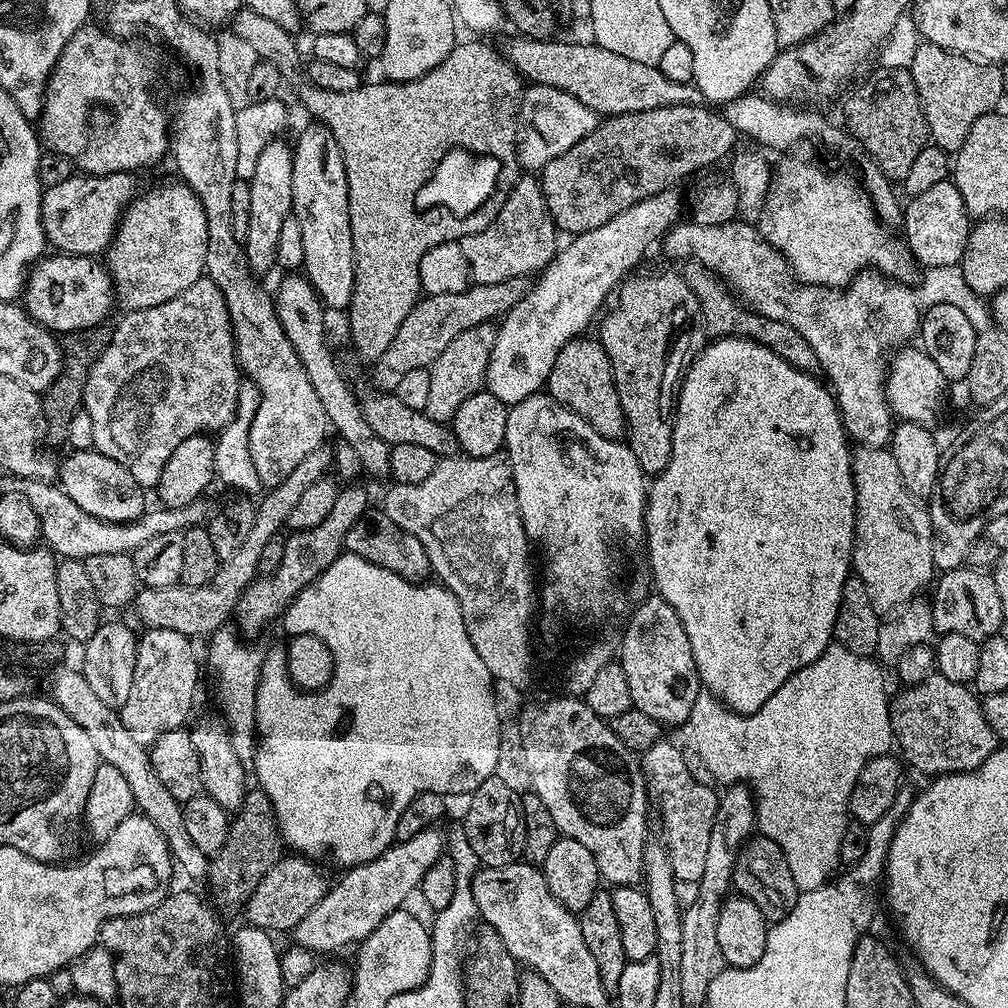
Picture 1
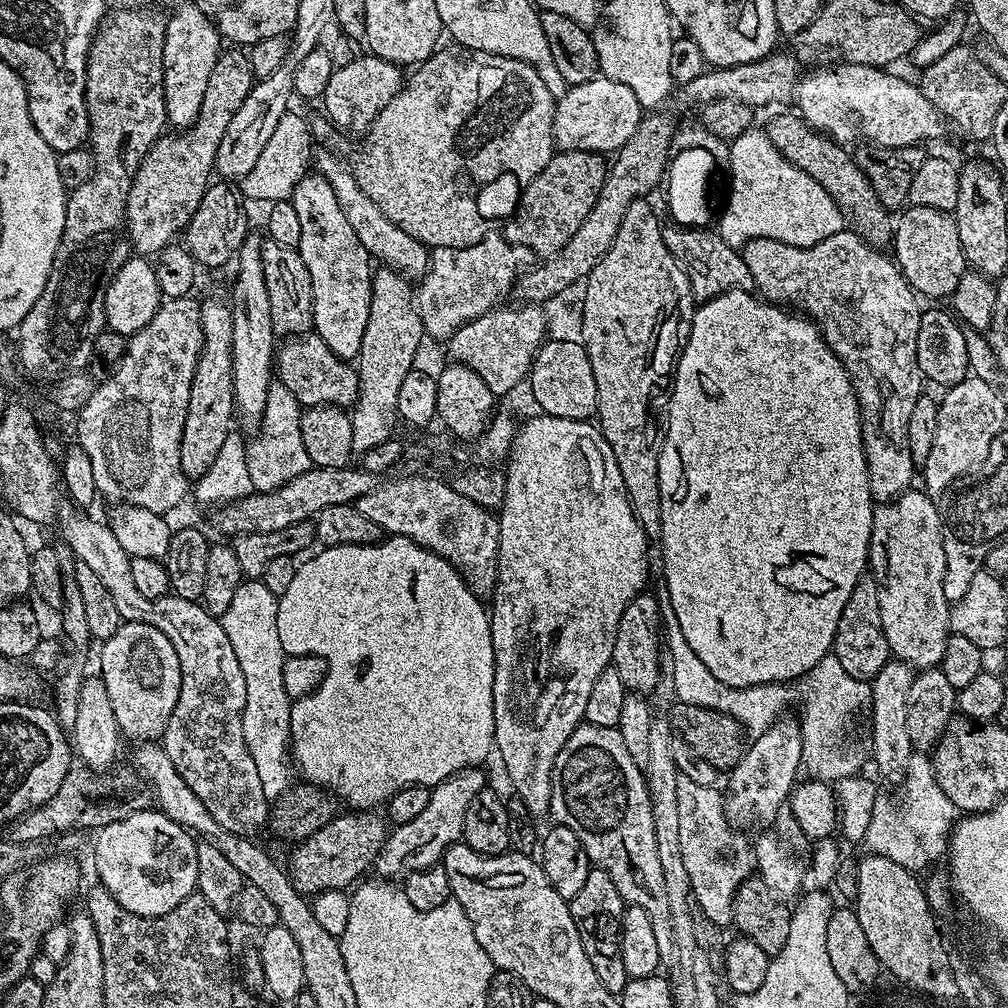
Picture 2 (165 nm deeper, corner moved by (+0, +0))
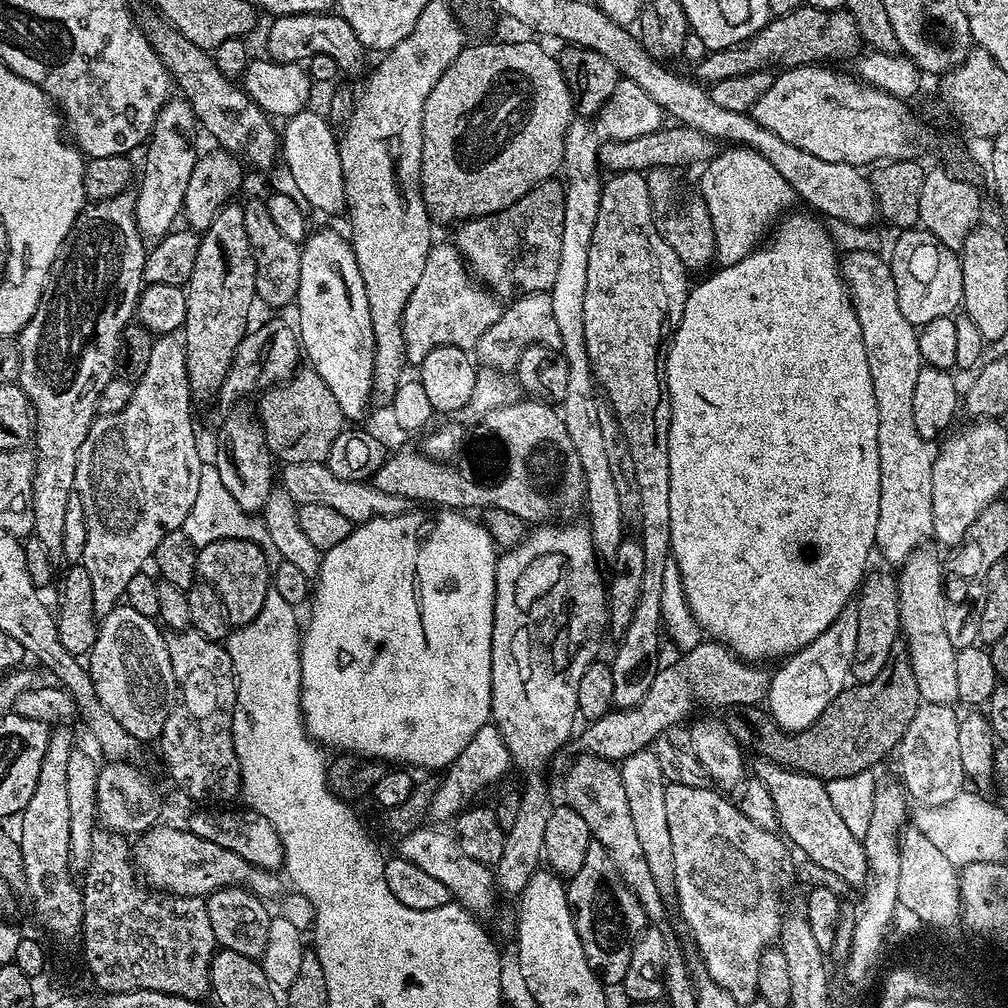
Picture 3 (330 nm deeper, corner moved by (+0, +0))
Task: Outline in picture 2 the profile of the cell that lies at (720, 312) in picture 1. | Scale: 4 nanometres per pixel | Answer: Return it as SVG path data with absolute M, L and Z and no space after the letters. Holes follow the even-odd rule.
M672 224L670 226L664 228L664 241L666 242L666 246L668 247L668 249L670 249L670 251L672 252L672 257L675 258L676 261L678 261L678 263L680 264L680 269L682 269L682 271L686 274L686 278L690 282L690 290L692 291L692 295L697 301L703 302L705 300L712 300L713 298L715 298L715 296L724 296L725 294L731 293L728 292L731 290L731 288L751 289L753 287L752 275L750 274L750 270L746 266L743 255L741 255L741 253L737 251L737 249L730 247L730 245L726 243L723 238L720 237L719 231L712 230L712 232L707 232L707 230L704 228L680 228L684 226L679 226L676 224Z

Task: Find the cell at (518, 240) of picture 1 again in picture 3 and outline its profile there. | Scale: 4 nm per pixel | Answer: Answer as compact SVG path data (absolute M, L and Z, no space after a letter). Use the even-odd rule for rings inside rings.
M433 243L425 269L403 311L405 359L418 366L438 346L454 345L470 352L503 312L499 299L474 283L466 262L453 243Z

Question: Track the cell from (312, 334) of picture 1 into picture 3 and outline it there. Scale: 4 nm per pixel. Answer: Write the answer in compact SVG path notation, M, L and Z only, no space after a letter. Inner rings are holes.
M250 200L243 205L243 221L255 258L255 290L259 303L270 308L288 307L295 301L301 276L301 247L286 234L280 233L278 226L271 220L267 203Z

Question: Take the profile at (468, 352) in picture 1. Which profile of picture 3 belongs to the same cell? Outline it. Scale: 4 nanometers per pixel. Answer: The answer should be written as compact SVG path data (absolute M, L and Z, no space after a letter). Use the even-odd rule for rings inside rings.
M532 292L528 296L513 299L510 306L503 309L501 316L484 334L474 349L480 355L479 363L486 368L494 368L501 374L515 373L525 349L531 344L541 344L547 348L559 349L562 334L558 334L558 321L554 319L552 297L548 292Z

